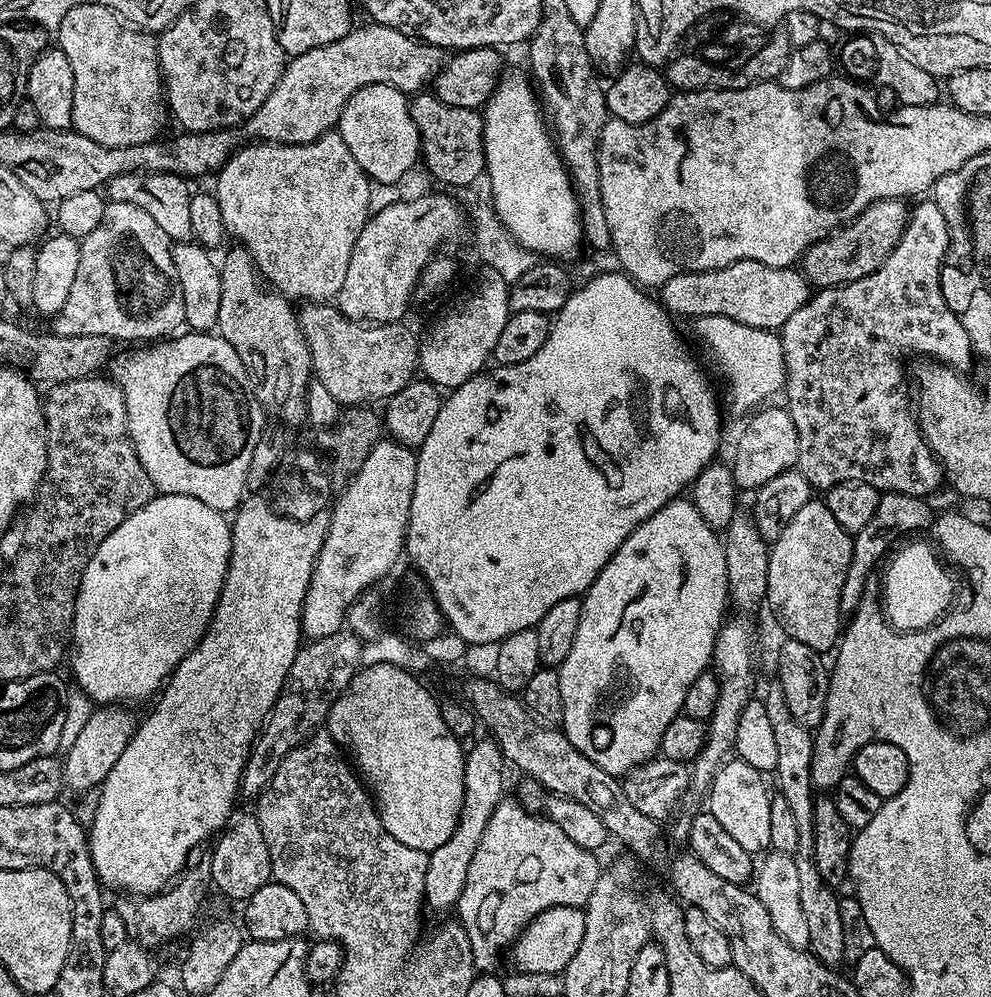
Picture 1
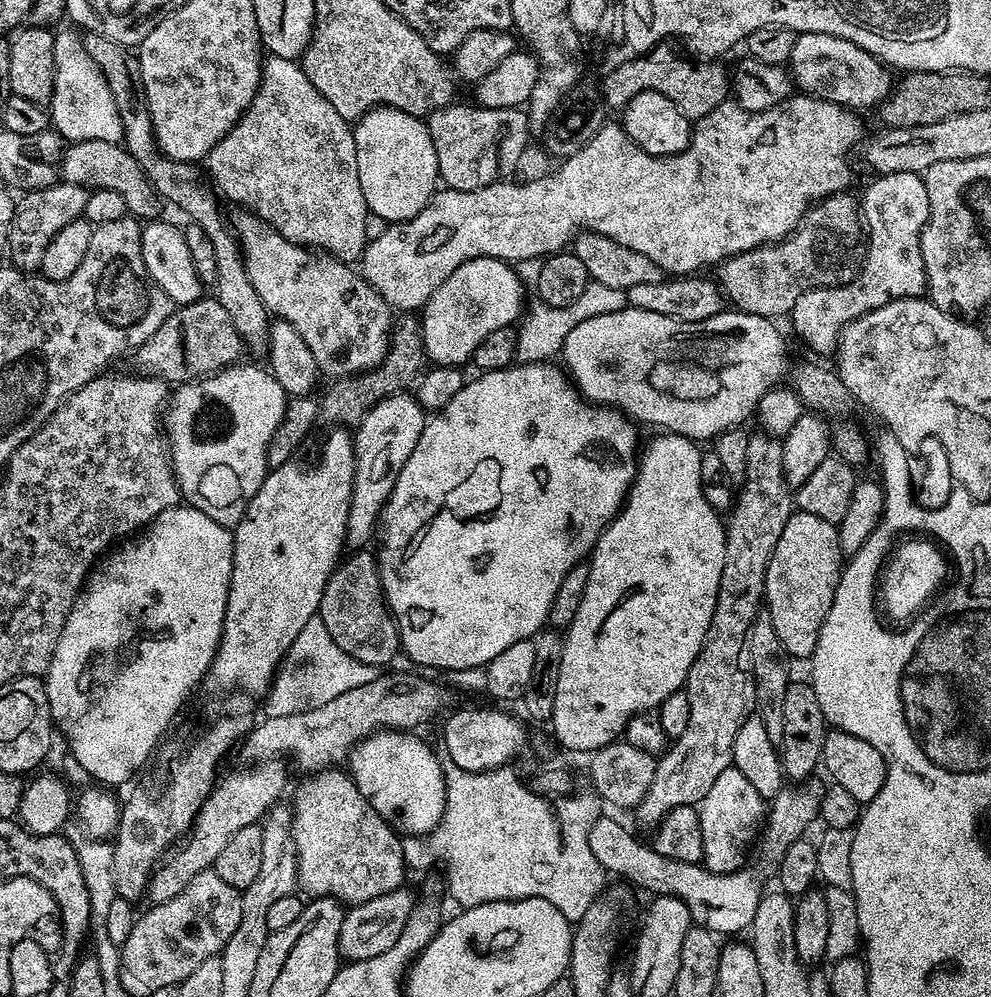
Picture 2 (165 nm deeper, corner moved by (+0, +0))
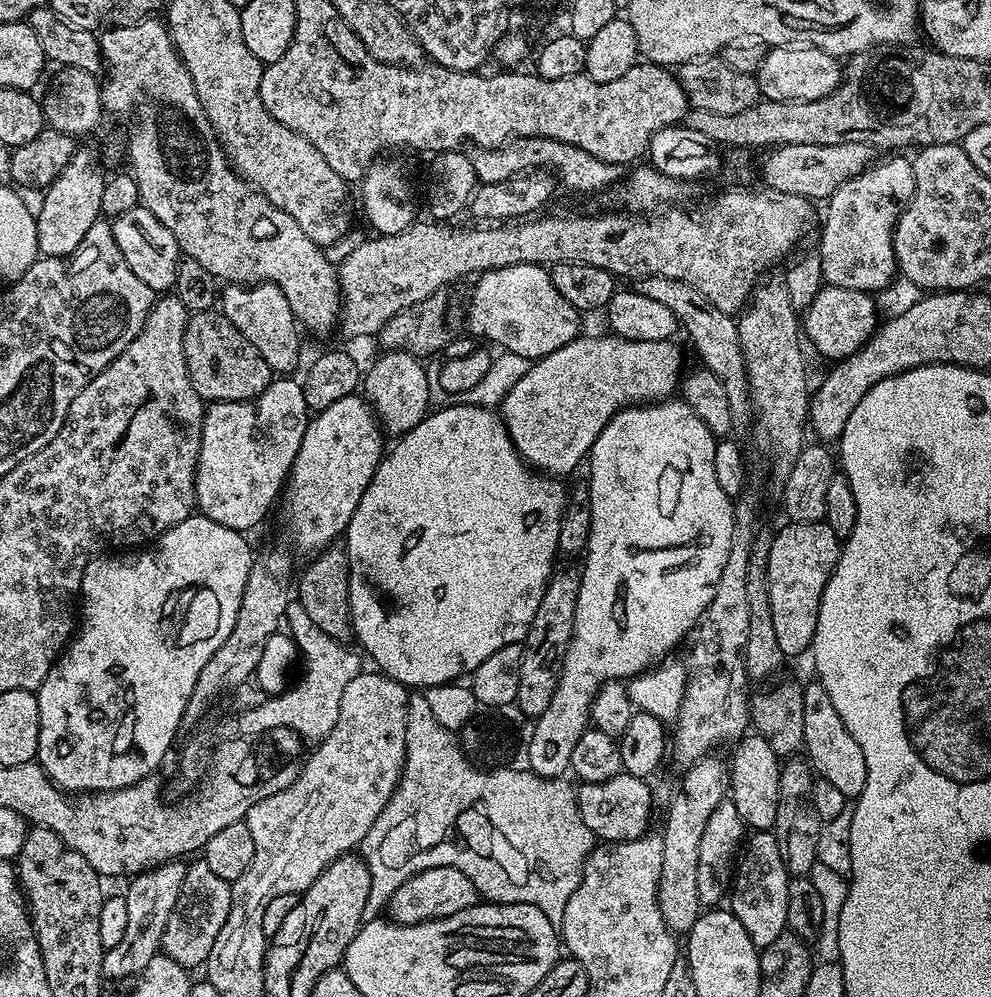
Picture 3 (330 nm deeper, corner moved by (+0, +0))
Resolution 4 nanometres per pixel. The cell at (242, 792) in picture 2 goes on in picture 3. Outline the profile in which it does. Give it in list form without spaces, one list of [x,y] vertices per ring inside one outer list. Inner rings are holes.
[[[161,866],[139,873],[123,893],[126,898],[126,934],[122,934],[122,942],[118,942],[118,946],[109,948],[104,953],[104,974],[109,981],[124,980],[127,976],[139,977],[161,951],[164,933],[169,931],[170,914],[179,905],[180,888],[184,884],[183,875],[179,871],[171,872],[170,869],[171,867]]]

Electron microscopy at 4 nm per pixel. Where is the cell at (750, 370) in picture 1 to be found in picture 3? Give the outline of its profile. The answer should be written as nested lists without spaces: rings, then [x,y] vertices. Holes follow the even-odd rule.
[[[581,334],[566,346],[529,363],[528,372],[504,395],[502,419],[516,451],[533,469],[552,478],[564,478],[567,472],[585,463],[598,434],[615,412],[637,402],[659,402],[671,397],[682,380],[680,348],[671,339],[627,340],[615,334]]]

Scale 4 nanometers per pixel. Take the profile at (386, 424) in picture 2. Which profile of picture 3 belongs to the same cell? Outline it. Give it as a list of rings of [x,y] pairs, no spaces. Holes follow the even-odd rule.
[[[388,350],[372,364],[372,369],[365,371],[362,376],[362,392],[369,404],[372,405],[373,412],[376,413],[377,421],[389,433],[403,434],[409,432],[418,422],[422,422],[430,411],[428,399],[432,396],[432,388],[428,385],[428,372],[423,368],[421,357],[408,350]]]

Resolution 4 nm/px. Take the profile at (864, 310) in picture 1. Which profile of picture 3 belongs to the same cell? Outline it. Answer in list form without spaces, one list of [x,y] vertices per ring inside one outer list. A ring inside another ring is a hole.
[[[896,154],[885,164],[877,163],[862,174],[850,178],[827,201],[828,218],[824,222],[824,234],[820,238],[818,255],[821,264],[822,280],[833,288],[845,288],[855,292],[879,294],[898,276],[896,259],[896,223],[900,220],[912,195],[916,193],[916,170],[911,159],[903,160]]]

